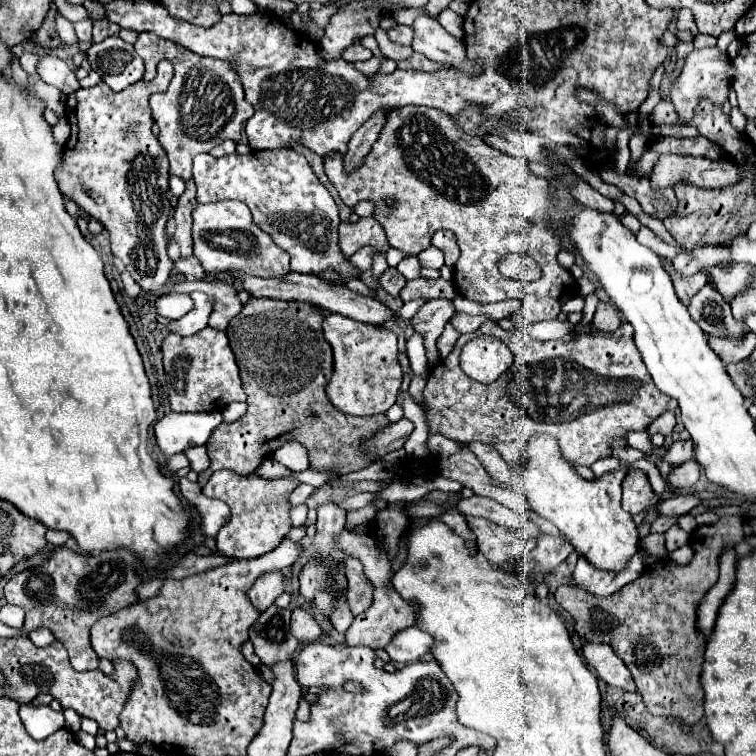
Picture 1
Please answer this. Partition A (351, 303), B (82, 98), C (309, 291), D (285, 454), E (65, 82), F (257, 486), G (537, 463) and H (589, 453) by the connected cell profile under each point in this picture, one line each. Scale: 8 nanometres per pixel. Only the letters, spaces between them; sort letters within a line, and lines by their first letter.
A C
B
D
E
F
G
H

